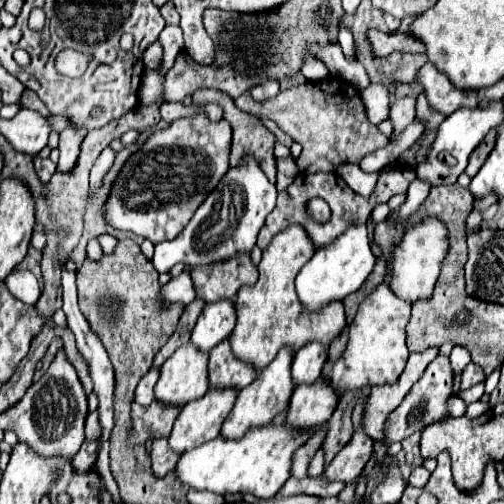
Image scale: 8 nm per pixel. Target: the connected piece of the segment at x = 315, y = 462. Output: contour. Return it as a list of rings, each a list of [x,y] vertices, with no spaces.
[[[323,448],[317,450],[317,454],[309,462],[309,470],[307,470],[307,476],[311,476],[311,478],[319,478],[321,474],[323,474]]]

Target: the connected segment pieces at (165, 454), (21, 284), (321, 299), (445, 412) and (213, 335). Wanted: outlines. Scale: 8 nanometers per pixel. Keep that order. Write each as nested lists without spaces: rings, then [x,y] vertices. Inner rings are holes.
[[[157,438],[151,444],[151,470],[157,478],[163,478],[167,472],[171,472],[175,468],[175,462],[179,462],[181,454],[175,454],[169,444],[167,438]]]
[[[15,270],[11,272],[7,278],[5,278],[5,284],[9,288],[9,292],[19,298],[23,304],[37,304],[39,300],[39,284],[37,284],[37,278],[27,272],[27,270]]]
[[[351,226],[335,242],[331,242],[331,246],[323,246],[323,250],[317,250],[315,256],[301,268],[295,280],[299,300],[307,310],[319,310],[333,300],[343,300],[345,296],[361,288],[361,284],[371,274],[373,264],[375,256],[369,248],[367,226]]]
[[[437,356],[425,370],[425,374],[415,382],[415,386],[409,390],[409,394],[405,396],[405,400],[401,402],[401,406],[389,416],[387,424],[385,424],[385,436],[387,436],[387,444],[395,442],[395,440],[403,440],[407,436],[411,436],[413,432],[431,426],[435,422],[441,422],[449,416],[449,408],[447,408],[447,400],[449,396],[453,396],[453,370],[449,364],[449,358],[445,356]]]
[[[221,300],[221,302],[211,302],[203,308],[203,314],[199,316],[191,342],[203,350],[209,352],[213,350],[219,342],[231,336],[235,328],[235,306],[231,300]]]

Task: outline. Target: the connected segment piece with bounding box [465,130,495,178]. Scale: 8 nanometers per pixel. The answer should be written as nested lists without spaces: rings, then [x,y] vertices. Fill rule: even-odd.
[[[491,130],[491,132],[483,138],[483,142],[481,142],[470,155],[468,165],[465,169],[465,173],[470,178],[473,178],[473,176],[477,174],[477,170],[479,170],[479,168],[483,166],[483,162],[487,160],[487,156],[489,156],[489,152],[491,152],[491,148],[493,148],[493,142],[495,142],[495,130]]]

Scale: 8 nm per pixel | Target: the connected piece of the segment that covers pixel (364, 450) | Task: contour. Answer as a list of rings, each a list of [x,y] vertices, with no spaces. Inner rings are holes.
[[[361,398],[353,408],[353,436],[347,442],[347,446],[335,456],[335,460],[325,470],[325,478],[329,480],[341,480],[341,482],[353,482],[365,464],[369,462],[373,454],[373,440],[363,430],[363,412],[365,412],[367,398]]]

